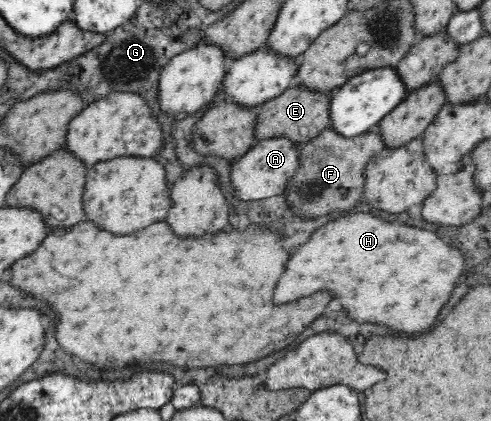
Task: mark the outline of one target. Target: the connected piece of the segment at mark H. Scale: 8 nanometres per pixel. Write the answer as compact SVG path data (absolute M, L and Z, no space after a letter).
M357 212L333 220L323 228L319 228L313 234L313 238L291 256L285 274L277 284L275 304L291 302L301 296L309 296L317 290L331 290L341 300L349 316L359 324L375 322L375 324L385 324L397 332L417 332L433 326L433 320L441 312L443 304L451 298L451 292L463 268L465 268L463 256L455 250L455 246L445 244L435 232L397 224L397 222L387 222L373 214Z

